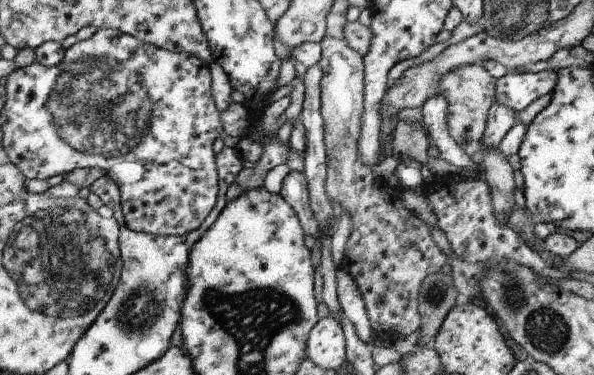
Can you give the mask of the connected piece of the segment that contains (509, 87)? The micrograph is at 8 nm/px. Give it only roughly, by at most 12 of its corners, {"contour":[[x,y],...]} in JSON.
{"contour":[[553,69],[495,80],[495,101],[516,115],[554,92]]}

